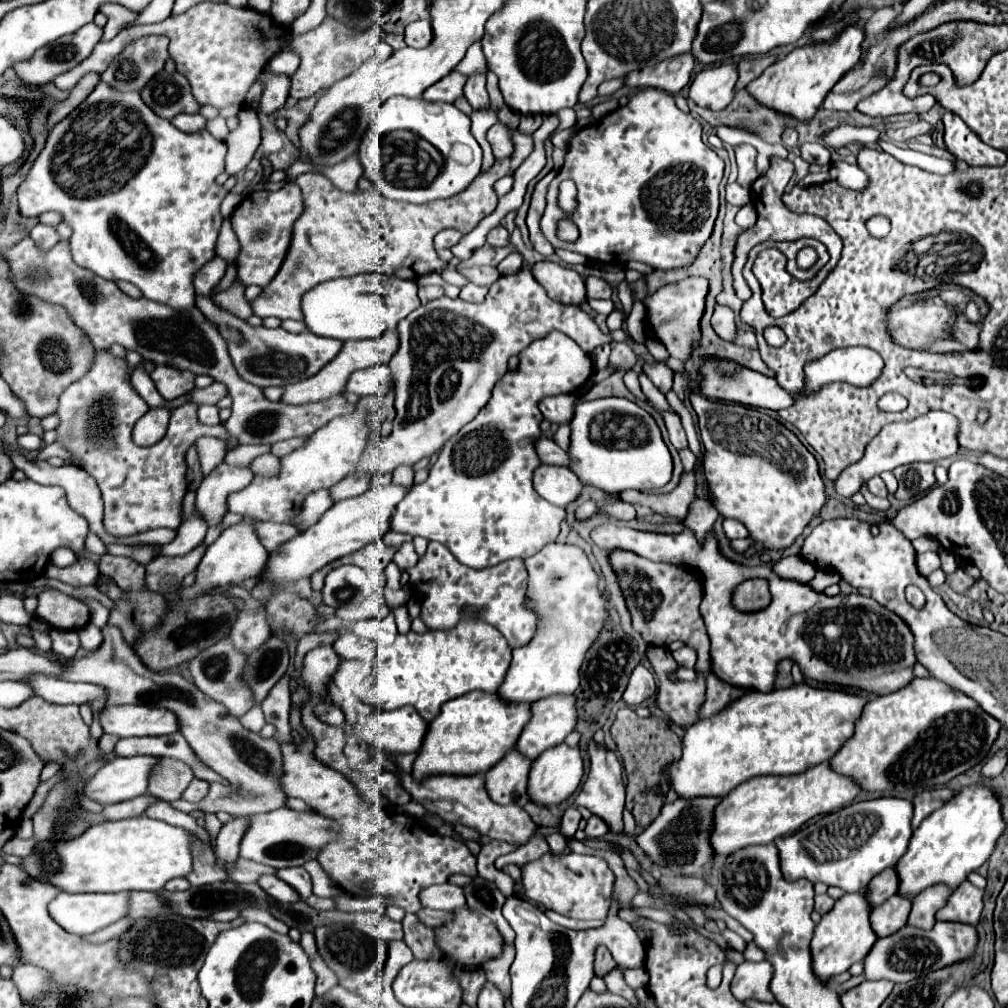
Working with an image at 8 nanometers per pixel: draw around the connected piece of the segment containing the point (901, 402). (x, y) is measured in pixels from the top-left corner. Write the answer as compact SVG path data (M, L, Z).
M886 393L878 401L878 407L885 412L898 412L906 409L908 401L902 395Z

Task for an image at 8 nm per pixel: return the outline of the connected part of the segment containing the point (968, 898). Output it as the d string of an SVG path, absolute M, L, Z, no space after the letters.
M964 881L956 893L948 899L948 903L936 913L938 921L958 921L968 925L978 925L982 909L984 909L984 891Z

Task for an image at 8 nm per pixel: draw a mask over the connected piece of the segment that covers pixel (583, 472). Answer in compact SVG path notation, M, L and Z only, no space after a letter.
M606 397L606 399L578 403L574 407L574 417L570 419L570 429L572 435L570 435L568 455L572 463L568 467L578 475L582 485L592 485L604 493L620 495L622 491L628 489L636 489L636 491L660 489L672 477L672 457L656 421L648 411L638 407L634 401L622 397Z

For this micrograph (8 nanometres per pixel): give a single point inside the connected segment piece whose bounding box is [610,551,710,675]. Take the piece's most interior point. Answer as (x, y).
(663, 599)

